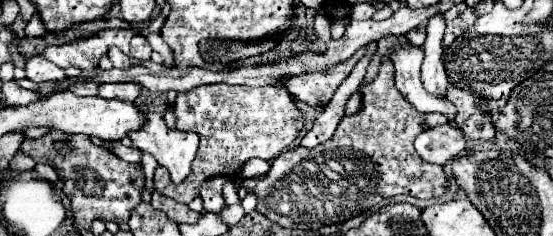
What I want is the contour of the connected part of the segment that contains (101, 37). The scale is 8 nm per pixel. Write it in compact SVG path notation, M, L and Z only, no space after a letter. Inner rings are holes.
M133 26L131 30L103 30L65 46L49 46L43 56L59 68L75 66L83 72L93 72L99 66L101 56L105 56L111 46L117 46L121 52L130 55L130 40L137 34L137 28L141 26Z

